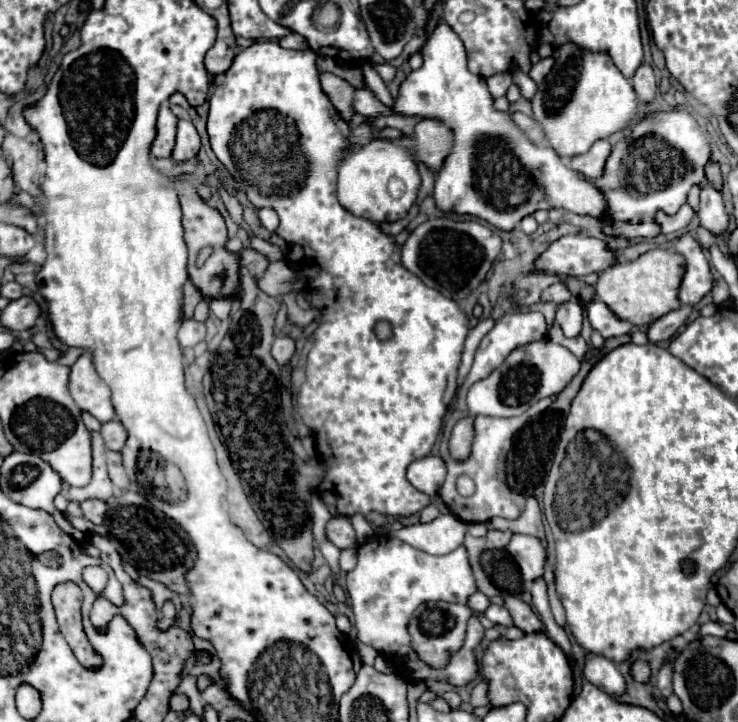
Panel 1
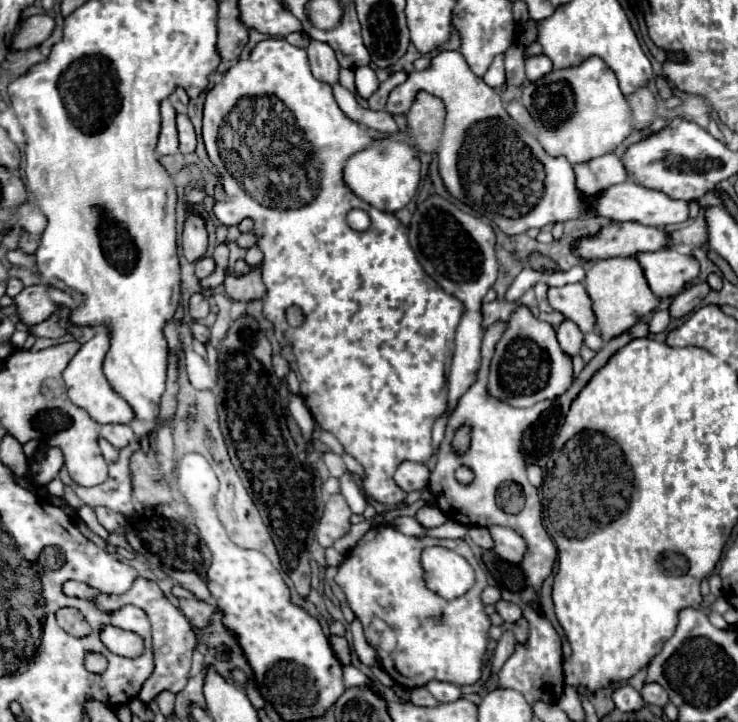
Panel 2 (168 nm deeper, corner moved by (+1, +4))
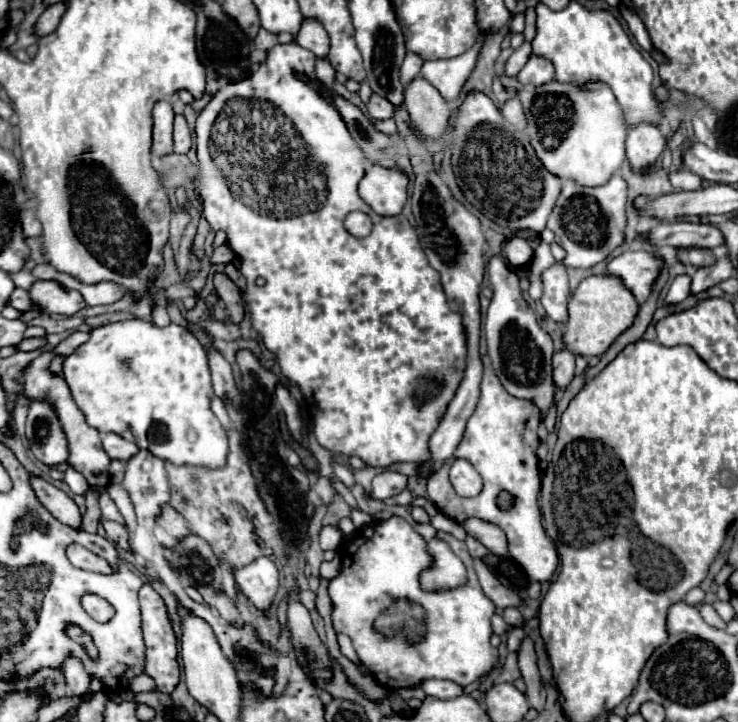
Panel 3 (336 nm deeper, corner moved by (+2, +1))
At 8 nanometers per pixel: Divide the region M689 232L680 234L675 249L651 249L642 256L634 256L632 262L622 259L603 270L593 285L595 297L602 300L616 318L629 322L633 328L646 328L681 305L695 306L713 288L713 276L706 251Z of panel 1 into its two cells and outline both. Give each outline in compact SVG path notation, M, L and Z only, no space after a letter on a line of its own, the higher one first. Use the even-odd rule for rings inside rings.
M686 231L680 234L675 244L675 252L685 258L685 271L678 287L680 305L695 306L713 288L710 265L706 251L698 243L694 234Z
M651 249L642 256L634 256L633 259L632 262L623 262L624 259L622 259L620 262L603 270L593 288L595 297L602 300L614 312L616 318L629 322L633 328L646 328L664 314L681 308L678 300L678 287L682 276L684 276L685 258L679 252L675 252L675 249Z

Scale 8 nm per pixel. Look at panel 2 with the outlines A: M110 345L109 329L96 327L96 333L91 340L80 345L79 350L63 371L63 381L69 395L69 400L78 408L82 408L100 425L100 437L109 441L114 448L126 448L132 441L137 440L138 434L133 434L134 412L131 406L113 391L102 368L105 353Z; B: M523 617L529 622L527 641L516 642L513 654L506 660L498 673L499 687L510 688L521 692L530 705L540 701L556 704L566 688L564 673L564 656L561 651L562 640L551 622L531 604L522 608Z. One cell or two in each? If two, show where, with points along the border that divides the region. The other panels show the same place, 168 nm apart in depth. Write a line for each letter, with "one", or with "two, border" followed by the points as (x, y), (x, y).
A: two, border (132, 424), (105, 423), (100, 425)
B: one

